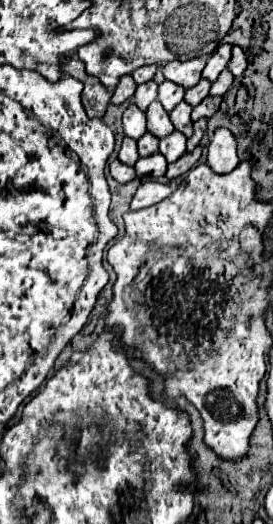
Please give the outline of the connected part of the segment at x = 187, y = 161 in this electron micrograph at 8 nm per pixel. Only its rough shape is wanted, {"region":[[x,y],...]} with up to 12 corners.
{"region":[[201,146],[167,166],[169,180],[185,174],[197,164]]}

